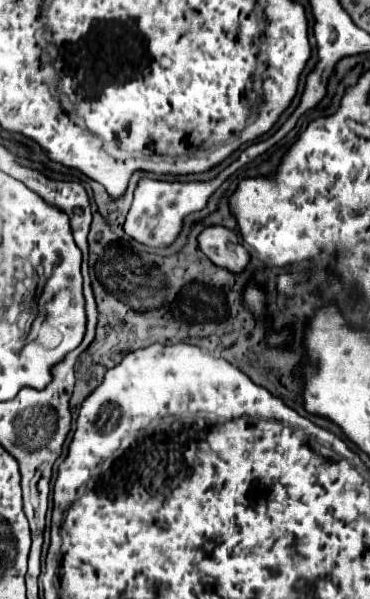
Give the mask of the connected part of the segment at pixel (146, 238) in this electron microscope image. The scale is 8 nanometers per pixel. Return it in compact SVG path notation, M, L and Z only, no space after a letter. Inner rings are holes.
M145 177L139 181L135 189L135 199L125 221L125 233L137 243L147 245L147 247L159 247L159 249L169 247L181 233L185 217L195 211L201 211L207 205L209 197L211 197L211 181L209 183L201 181L197 187L195 181L167 183L167 181L155 181L155 179ZM197 191L199 193L203 191L203 195L195 195Z

